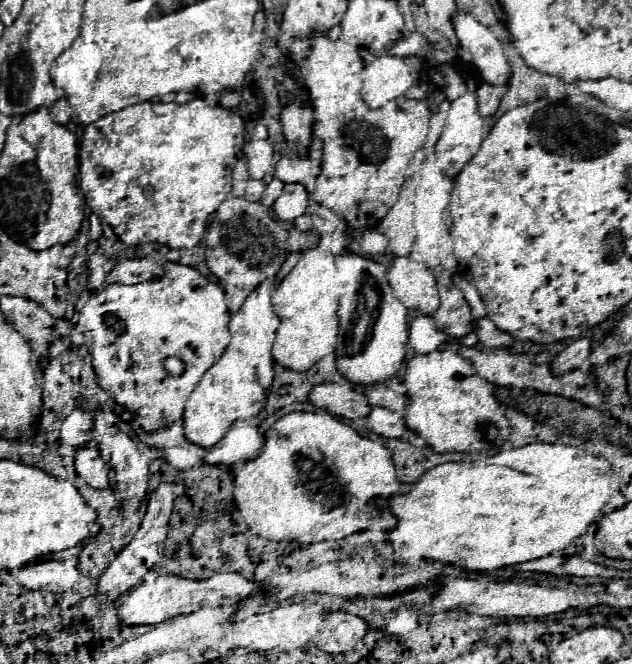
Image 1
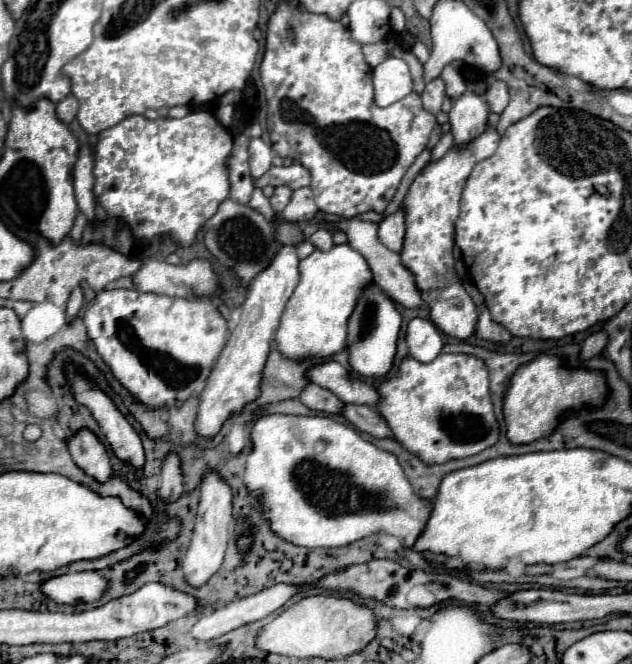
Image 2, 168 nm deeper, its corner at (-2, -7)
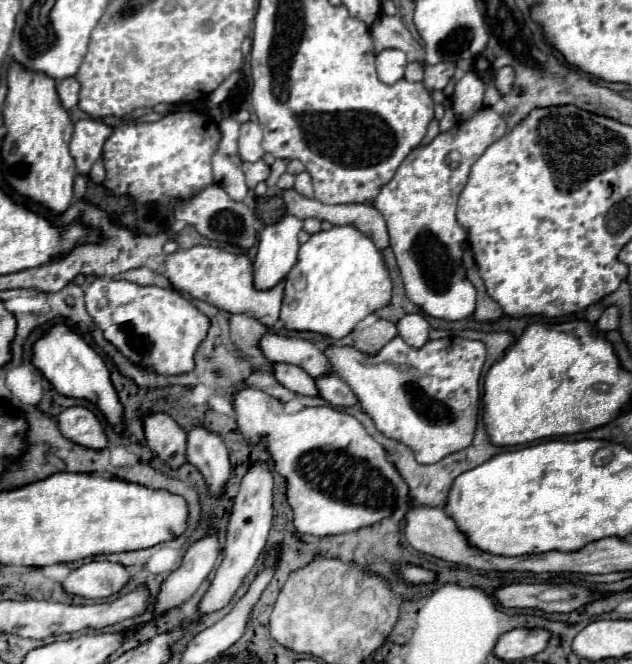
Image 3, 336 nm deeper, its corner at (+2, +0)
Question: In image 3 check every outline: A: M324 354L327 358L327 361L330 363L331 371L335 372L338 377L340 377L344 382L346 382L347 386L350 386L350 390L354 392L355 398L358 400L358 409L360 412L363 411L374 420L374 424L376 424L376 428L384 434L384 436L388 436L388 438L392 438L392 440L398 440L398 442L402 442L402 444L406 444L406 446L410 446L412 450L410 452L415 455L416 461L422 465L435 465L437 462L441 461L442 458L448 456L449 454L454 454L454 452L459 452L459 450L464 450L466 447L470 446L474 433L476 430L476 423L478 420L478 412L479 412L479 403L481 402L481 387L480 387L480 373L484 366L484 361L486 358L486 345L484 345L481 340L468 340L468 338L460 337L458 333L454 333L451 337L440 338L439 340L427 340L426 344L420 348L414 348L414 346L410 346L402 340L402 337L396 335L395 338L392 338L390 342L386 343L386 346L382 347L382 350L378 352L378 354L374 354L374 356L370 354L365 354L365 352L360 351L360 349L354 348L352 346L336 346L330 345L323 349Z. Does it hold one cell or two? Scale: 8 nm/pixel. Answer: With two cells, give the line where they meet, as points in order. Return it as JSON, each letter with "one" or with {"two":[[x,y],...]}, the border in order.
{"A":"one"}

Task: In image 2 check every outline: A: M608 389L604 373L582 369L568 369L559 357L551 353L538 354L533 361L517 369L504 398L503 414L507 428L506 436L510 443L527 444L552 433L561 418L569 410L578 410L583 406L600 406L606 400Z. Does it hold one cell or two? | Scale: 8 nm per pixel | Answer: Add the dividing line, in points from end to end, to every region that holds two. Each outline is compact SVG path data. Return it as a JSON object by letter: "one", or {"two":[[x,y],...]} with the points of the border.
{"A":"one"}

